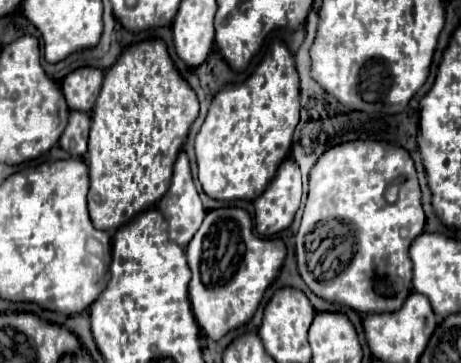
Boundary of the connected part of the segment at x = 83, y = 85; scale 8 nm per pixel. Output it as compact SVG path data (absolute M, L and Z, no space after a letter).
M79 67L71 71L69 75L65 75L61 89L67 99L69 109L89 113L99 95L101 81L103 81L103 71L95 67Z

